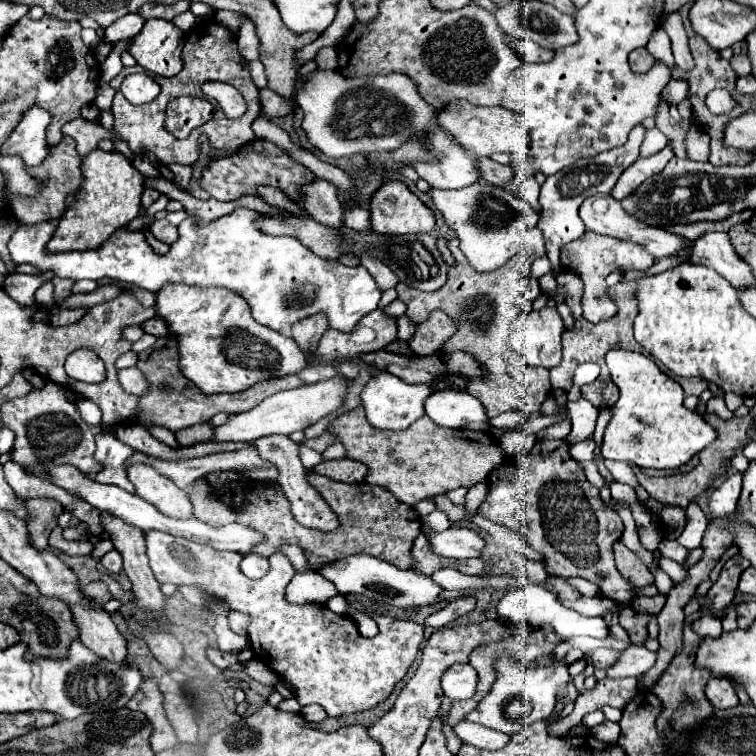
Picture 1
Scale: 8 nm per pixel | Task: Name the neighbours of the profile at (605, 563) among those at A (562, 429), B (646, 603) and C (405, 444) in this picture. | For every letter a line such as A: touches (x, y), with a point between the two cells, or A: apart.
A: touches (551, 439)
B: touches (633, 610)
C: touches (495, 468)

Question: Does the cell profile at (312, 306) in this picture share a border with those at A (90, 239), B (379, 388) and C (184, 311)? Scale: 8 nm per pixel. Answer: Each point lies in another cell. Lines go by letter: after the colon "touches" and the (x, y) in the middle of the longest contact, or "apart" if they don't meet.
A: touches (76, 250)
B: apart
C: touches (227, 289)

